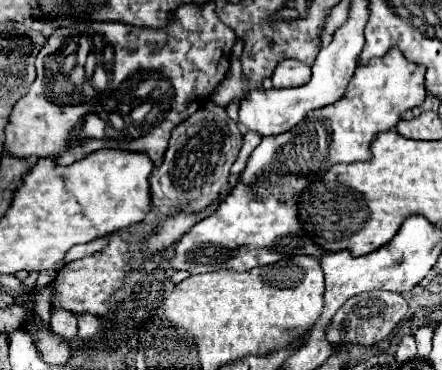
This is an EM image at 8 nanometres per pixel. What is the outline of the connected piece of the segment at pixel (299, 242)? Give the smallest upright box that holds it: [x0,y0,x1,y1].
[172,50,426,274]

